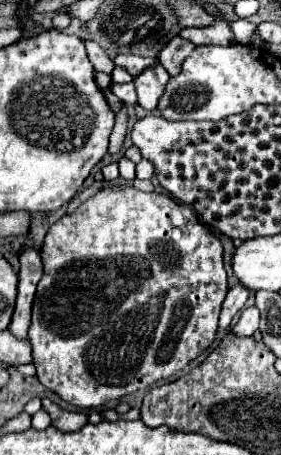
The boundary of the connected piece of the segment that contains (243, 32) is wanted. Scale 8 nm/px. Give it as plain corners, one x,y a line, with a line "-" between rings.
235,20
235,22
231,22
231,30
233,30
235,40
239,44
251,44
257,26
253,22
249,22
249,20

